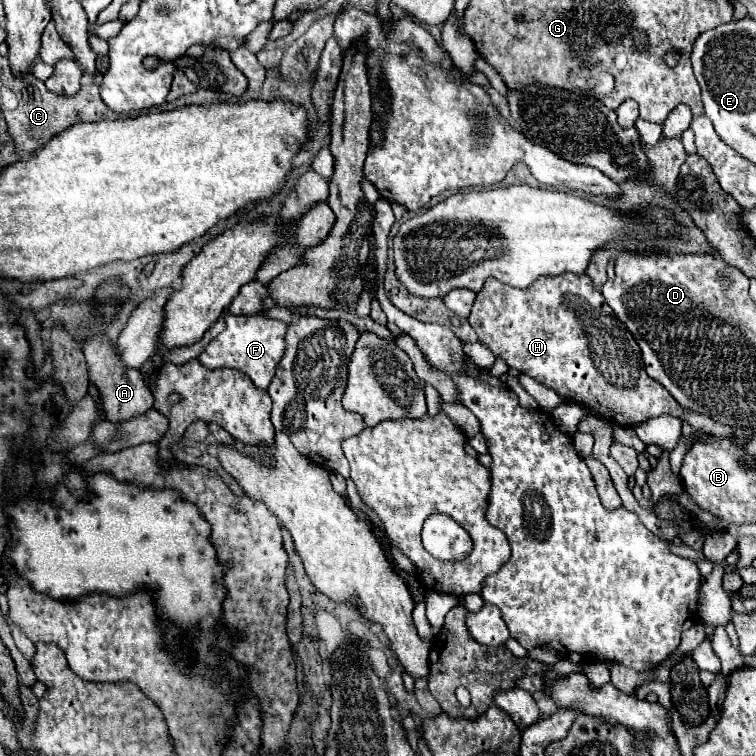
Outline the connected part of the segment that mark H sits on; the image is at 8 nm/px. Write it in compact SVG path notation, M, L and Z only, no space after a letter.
M550 276L540 278L536 284L520 290L508 284L502 284L496 278L488 278L484 288L476 294L472 314L468 318L470 326L478 334L478 342L494 352L494 356L502 358L508 368L516 368L522 374L528 374L536 382L554 390L564 402L574 402L584 406L588 414L598 418L608 418L612 412L614 418L622 418L626 428L634 428L648 418L670 414L684 422L686 412L668 396L668 390L646 374L642 352L638 342L632 338L628 328L616 318L612 308L606 304L602 292L592 284L592 280L584 276Z

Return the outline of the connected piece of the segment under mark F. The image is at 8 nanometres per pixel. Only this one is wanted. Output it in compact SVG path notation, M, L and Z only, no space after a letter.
M262 314L226 316L224 320L226 320L226 330L222 334L218 334L206 346L206 350L198 356L198 362L208 370L234 368L234 370L246 374L254 382L256 388L268 390L268 386L276 374L276 368L278 368L278 364L286 352L286 330L288 330L288 326L280 320L272 320L272 318L266 318Z

